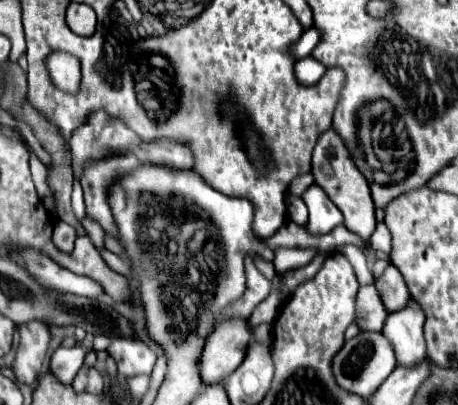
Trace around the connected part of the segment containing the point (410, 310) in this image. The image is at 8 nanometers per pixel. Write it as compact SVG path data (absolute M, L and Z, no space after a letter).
M416 301L386 317L382 335L396 351L396 363L402 367L420 365L426 361L426 343L422 335L424 311Z

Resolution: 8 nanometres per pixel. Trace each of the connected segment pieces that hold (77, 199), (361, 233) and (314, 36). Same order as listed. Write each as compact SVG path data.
M78 179L73 180L73 190L71 195L71 204L73 211L79 221L85 216L85 203L83 190Z
M328 129L320 135L320 145L316 145L314 155L312 155L312 175L314 175L314 183L324 187L326 195L342 211L344 225L368 245L376 229L376 215L374 215L374 203L370 197L370 187L364 175L352 163L348 149L344 147L340 135L334 129Z
M308 29L308 31L304 31L304 35L300 35L300 39L296 41L296 43L292 43L292 47L290 47L290 51L292 51L292 55L294 55L294 59L302 59L302 57L308 57L310 55L310 51L316 47L316 43L320 41L320 33L318 33L318 29Z

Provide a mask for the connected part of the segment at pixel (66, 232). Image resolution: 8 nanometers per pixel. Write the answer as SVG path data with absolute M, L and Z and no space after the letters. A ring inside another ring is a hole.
M56 219L54 231L52 231L52 241L56 243L56 247L60 247L60 251L68 253L74 249L74 239L76 239L76 231L68 223Z

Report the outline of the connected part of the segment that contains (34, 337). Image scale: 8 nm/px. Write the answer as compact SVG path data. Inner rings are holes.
M30 321L18 327L20 329L20 345L16 351L16 361L12 365L18 381L22 383L34 383L38 379L38 373L42 369L50 333L48 325L40 321Z

